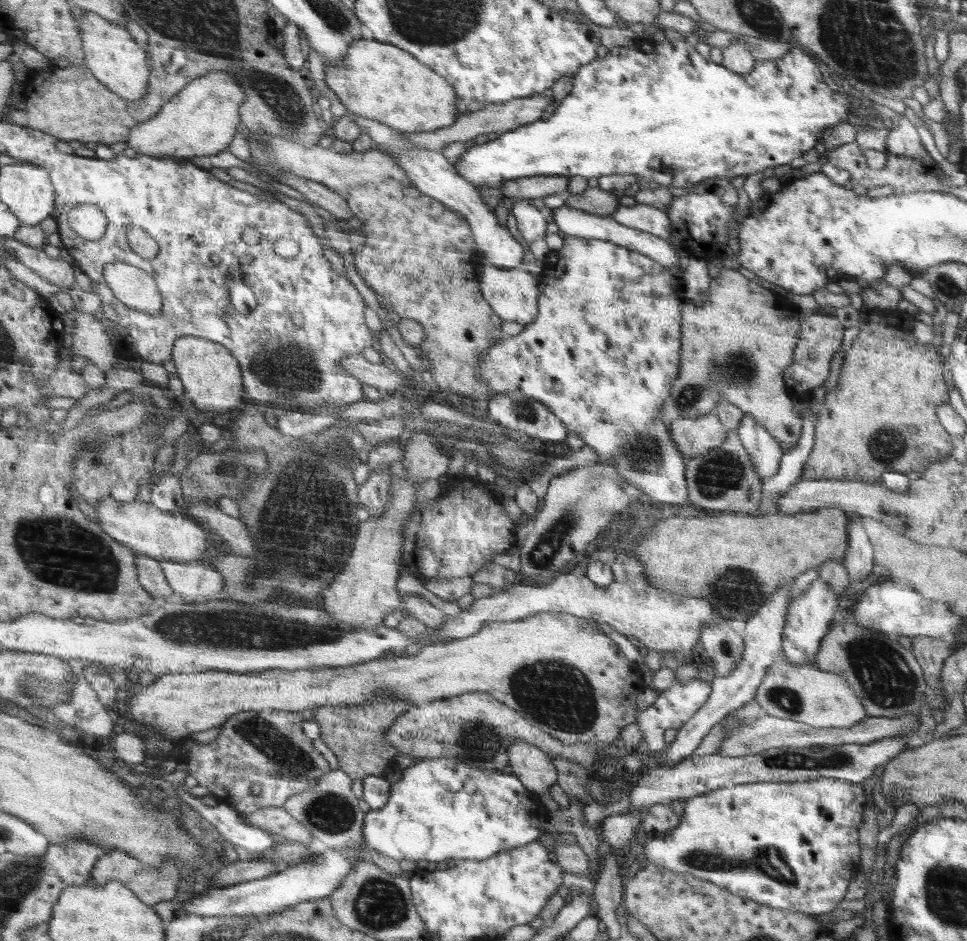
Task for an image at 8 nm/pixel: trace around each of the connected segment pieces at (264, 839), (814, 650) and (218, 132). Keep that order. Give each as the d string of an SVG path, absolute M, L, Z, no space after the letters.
M178 788L178 795L186 802L186 806L192 807L208 820L221 834L221 840L229 840L241 852L266 852L274 848L275 842L265 830L243 823L239 819L240 813L229 804L220 803L209 807L203 805L198 797L188 793L188 788Z
M814 580L799 596L794 597L787 607L786 622L782 633L781 658L790 664L811 662L814 654L822 654L821 640L829 631L829 626L838 614L836 594L830 592L830 586L821 580Z
M216 71L201 76L200 79L188 84L184 90L174 96L169 103L161 108L158 115L133 127L126 144L133 148L138 156L146 155L157 159L191 160L191 158L199 156L214 156L219 152L226 151L234 140L236 131L241 126L240 109L245 101L245 89L241 87L234 75Z

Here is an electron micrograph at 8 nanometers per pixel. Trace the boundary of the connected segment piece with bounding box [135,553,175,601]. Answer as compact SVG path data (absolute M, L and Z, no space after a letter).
M136 553L135 560L140 584L144 586L145 592L152 594L159 601L173 600L175 595L165 580L159 561L142 553Z

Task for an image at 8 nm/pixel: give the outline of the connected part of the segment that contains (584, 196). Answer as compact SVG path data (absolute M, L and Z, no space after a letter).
M588 187L578 194L571 194L565 205L587 213L611 216L620 207L619 199L610 191L602 190L600 187Z

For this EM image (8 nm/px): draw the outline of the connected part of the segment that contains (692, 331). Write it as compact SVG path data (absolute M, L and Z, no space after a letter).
M722 268L719 276L711 279L709 287L707 288L710 292L708 300L706 301L696 301L687 300L682 306L682 336L683 336L683 347L681 352L681 370L680 374L677 376L676 382L672 384L671 391L669 392L668 398L664 402L664 410L662 410L661 419L669 424L671 421L676 419L692 419L704 416L711 412L711 410L717 405L717 402L721 398L725 398L730 401L734 406L740 408L745 413L752 415L764 428L780 442L781 449L784 452L789 452L791 449L796 447L796 441L800 439L801 430L804 426L803 417L800 417L798 412L793 408L794 405L794 395L785 384L785 371L793 364L794 354L796 352L796 346L800 336L802 335L802 320L801 316L794 316L788 312L782 312L782 306L776 304L772 298L776 298L778 294L772 294L768 288L762 288L760 284L756 283L751 279L744 277L738 270Z

